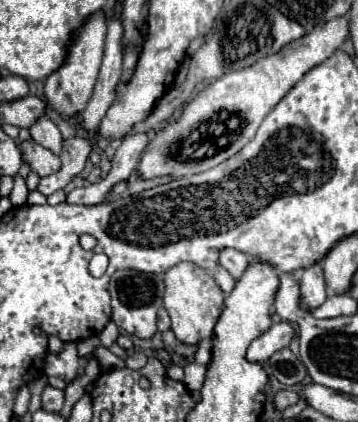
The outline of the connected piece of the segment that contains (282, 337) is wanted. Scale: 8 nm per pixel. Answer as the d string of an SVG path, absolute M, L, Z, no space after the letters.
M279 321L275 323L267 333L263 333L259 339L255 339L251 343L251 347L247 349L247 359L249 361L267 361L275 351L289 347L289 343L295 337L295 329L289 321Z

